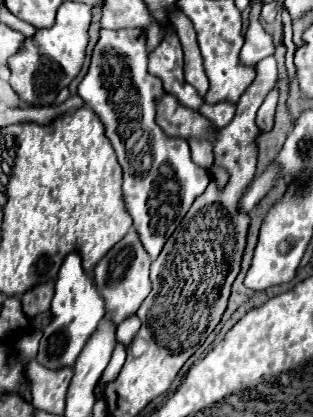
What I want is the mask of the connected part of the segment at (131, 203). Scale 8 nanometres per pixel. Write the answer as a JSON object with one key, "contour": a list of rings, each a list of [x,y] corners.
{"contour":[[[102,30],[90,70],[80,82],[78,94],[106,128],[106,138],[112,142],[124,172],[124,206],[134,220],[144,250],[150,260],[156,260],[164,242],[178,228],[192,202],[206,190],[210,174],[192,162],[190,146],[184,138],[166,136],[154,122],[154,104],[164,90],[160,88],[160,80],[148,76],[146,64],[146,30]]]}

